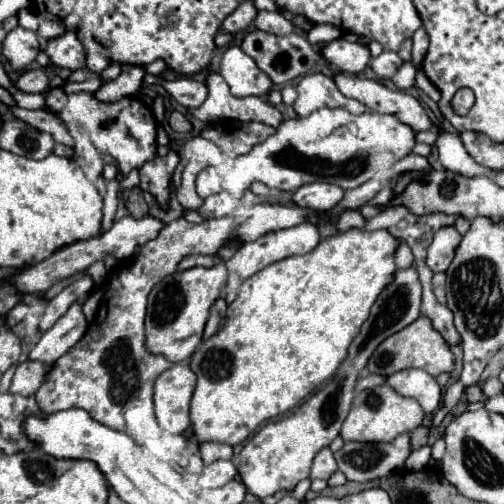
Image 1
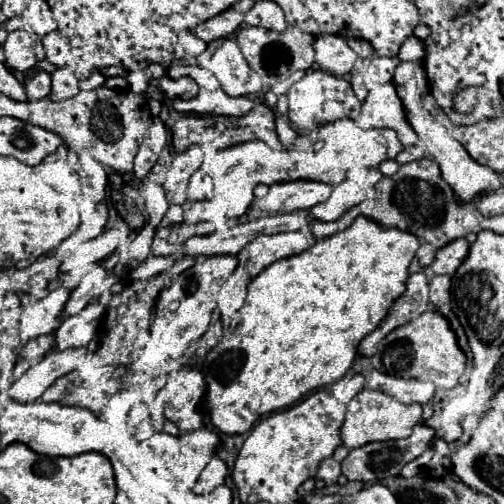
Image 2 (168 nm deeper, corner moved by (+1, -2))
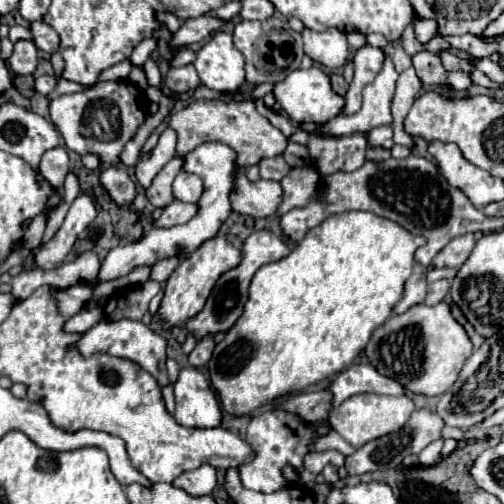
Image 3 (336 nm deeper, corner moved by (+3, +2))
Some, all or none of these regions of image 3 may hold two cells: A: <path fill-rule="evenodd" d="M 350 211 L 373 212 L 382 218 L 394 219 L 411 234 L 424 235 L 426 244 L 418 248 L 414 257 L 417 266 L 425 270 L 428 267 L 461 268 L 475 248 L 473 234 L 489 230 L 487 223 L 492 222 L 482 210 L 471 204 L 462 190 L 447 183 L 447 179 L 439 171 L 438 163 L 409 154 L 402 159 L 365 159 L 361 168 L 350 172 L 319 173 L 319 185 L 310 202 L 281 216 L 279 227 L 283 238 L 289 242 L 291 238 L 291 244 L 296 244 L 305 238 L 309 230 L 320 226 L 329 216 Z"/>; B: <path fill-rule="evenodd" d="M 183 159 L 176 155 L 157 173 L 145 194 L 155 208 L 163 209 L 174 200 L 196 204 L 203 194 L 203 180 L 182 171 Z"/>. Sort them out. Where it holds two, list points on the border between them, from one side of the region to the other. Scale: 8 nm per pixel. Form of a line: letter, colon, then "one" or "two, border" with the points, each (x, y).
A: two, border (473, 233), (467, 232), (453, 237), (432, 258), (432, 266)
B: two, border (181, 170), (174, 177), (171, 184), (174, 199)

